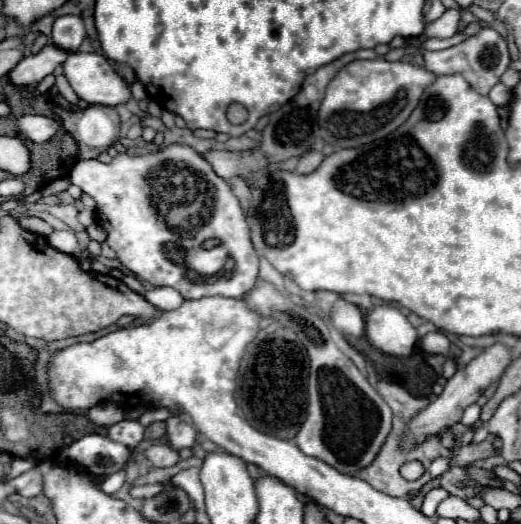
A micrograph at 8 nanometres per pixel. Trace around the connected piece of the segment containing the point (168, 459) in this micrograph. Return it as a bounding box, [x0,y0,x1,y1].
[144,444,180,468]

